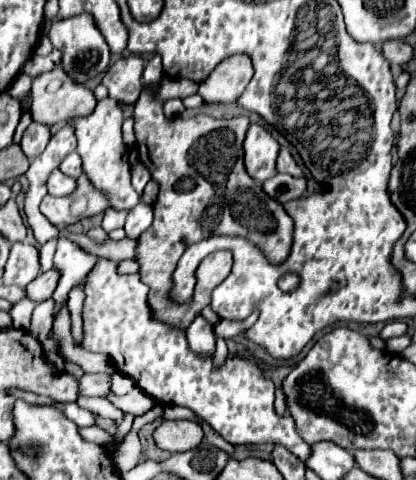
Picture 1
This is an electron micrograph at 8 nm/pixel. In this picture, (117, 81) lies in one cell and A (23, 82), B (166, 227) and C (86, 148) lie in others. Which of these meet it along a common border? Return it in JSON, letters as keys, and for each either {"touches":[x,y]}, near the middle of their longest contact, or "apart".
{"A":"apart","B":{"touches":[138,95]},"C":{"touches":[115,100]}}

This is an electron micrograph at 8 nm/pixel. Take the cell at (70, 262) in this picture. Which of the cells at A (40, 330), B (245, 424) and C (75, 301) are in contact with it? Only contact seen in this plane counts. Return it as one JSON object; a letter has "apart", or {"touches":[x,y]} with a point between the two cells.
{"A":{"touches":[54,304]},"B":{"touches":[90,271]},"C":{"touches":[71,289]}}

